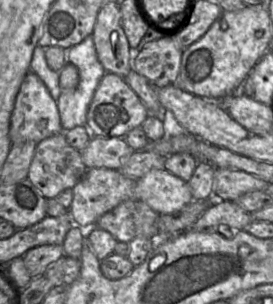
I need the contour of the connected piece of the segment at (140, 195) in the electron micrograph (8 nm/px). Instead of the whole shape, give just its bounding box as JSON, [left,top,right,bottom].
[135,168,194,215]

